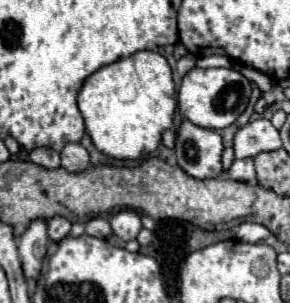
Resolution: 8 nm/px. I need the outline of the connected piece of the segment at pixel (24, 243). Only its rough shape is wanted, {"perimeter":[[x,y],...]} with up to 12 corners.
{"perimeter":[[33,219],[17,241],[27,279],[39,275],[47,221]]}

